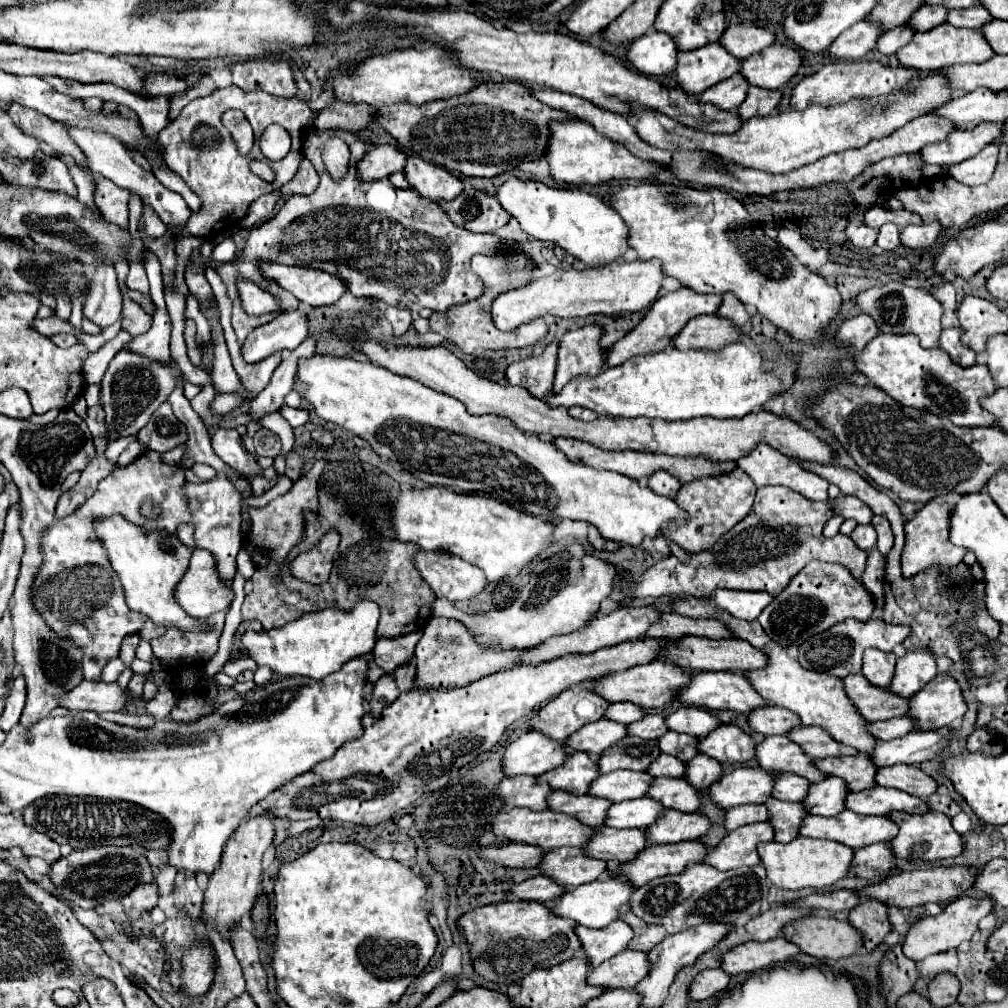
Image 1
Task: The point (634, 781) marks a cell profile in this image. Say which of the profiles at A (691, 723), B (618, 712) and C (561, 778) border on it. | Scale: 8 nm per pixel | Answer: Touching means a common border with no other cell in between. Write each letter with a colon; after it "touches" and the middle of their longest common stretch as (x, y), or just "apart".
A: apart
B: apart
C: touches (590, 783)

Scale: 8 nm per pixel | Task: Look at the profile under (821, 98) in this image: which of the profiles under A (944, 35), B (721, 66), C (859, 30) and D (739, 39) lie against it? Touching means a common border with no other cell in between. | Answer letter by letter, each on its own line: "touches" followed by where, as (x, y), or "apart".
A: touches (905, 67)
B: apart
C: touches (846, 60)
D: apart

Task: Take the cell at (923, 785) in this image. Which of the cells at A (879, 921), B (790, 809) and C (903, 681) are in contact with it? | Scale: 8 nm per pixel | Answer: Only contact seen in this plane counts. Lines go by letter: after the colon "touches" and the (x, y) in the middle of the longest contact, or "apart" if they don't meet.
A: apart
B: apart
C: apart

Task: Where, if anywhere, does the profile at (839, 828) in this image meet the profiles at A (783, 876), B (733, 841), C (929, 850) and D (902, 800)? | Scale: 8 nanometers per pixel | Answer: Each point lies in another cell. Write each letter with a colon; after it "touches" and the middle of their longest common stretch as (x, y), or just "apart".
A: touches (828, 839)
B: apart
C: touches (896, 825)
D: touches (862, 814)

